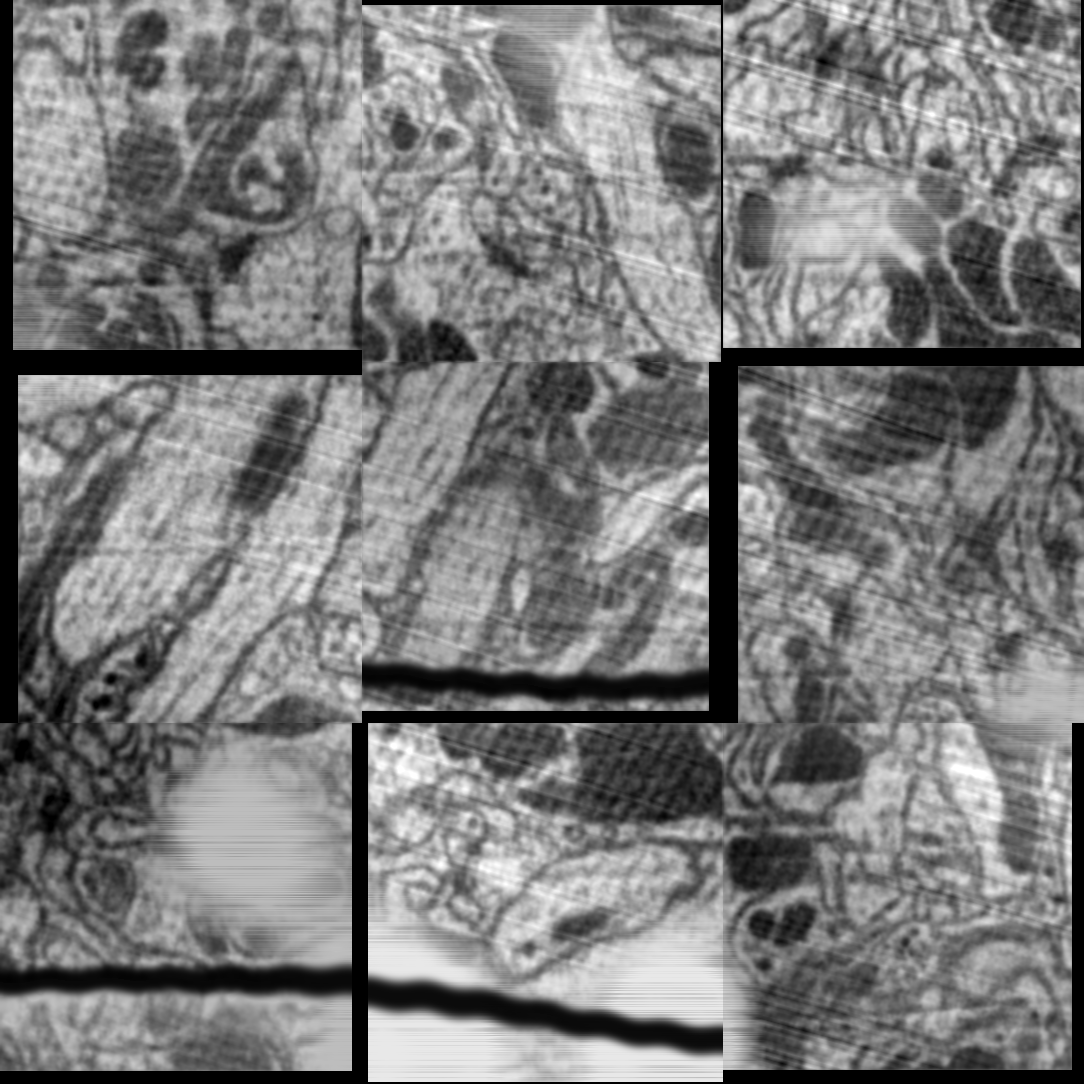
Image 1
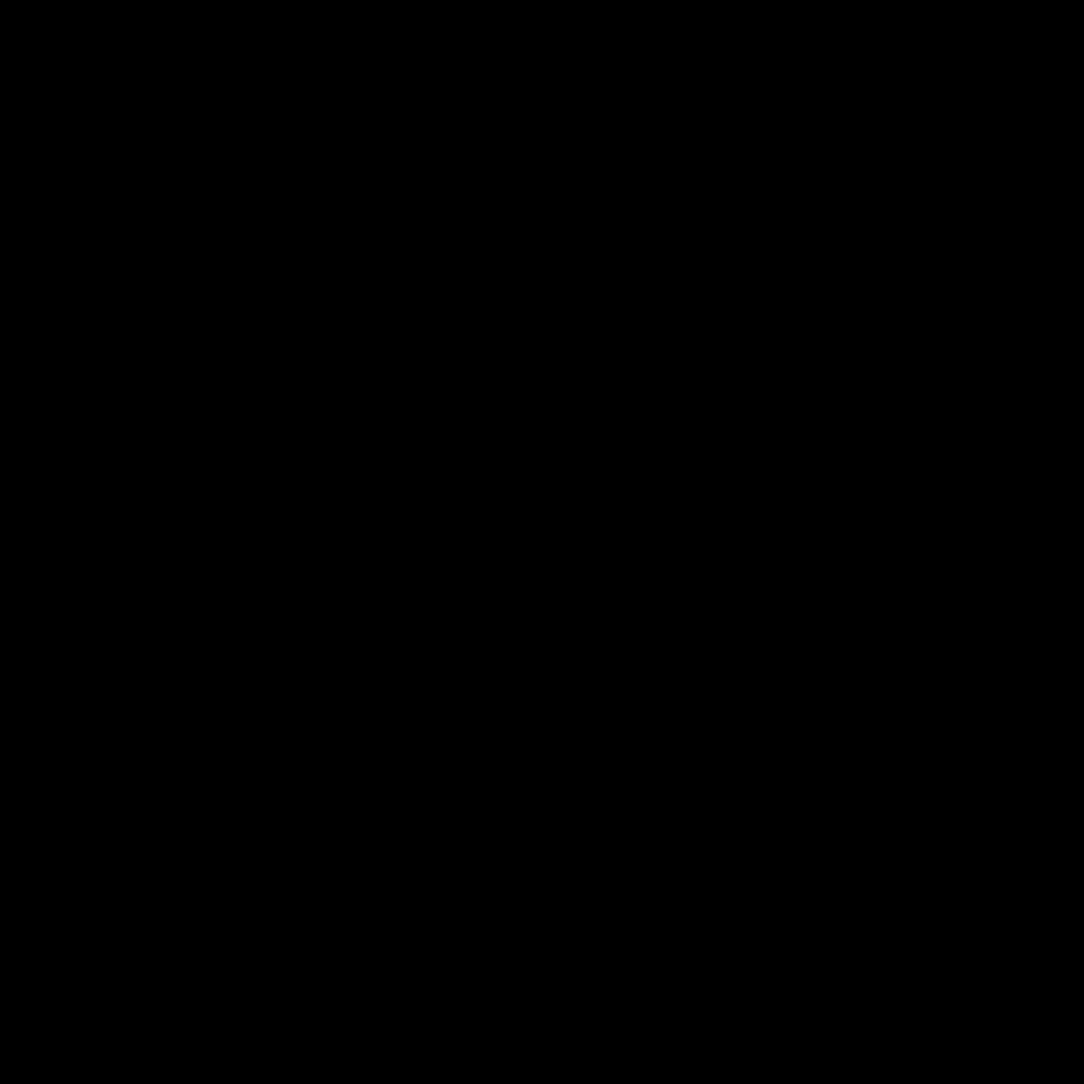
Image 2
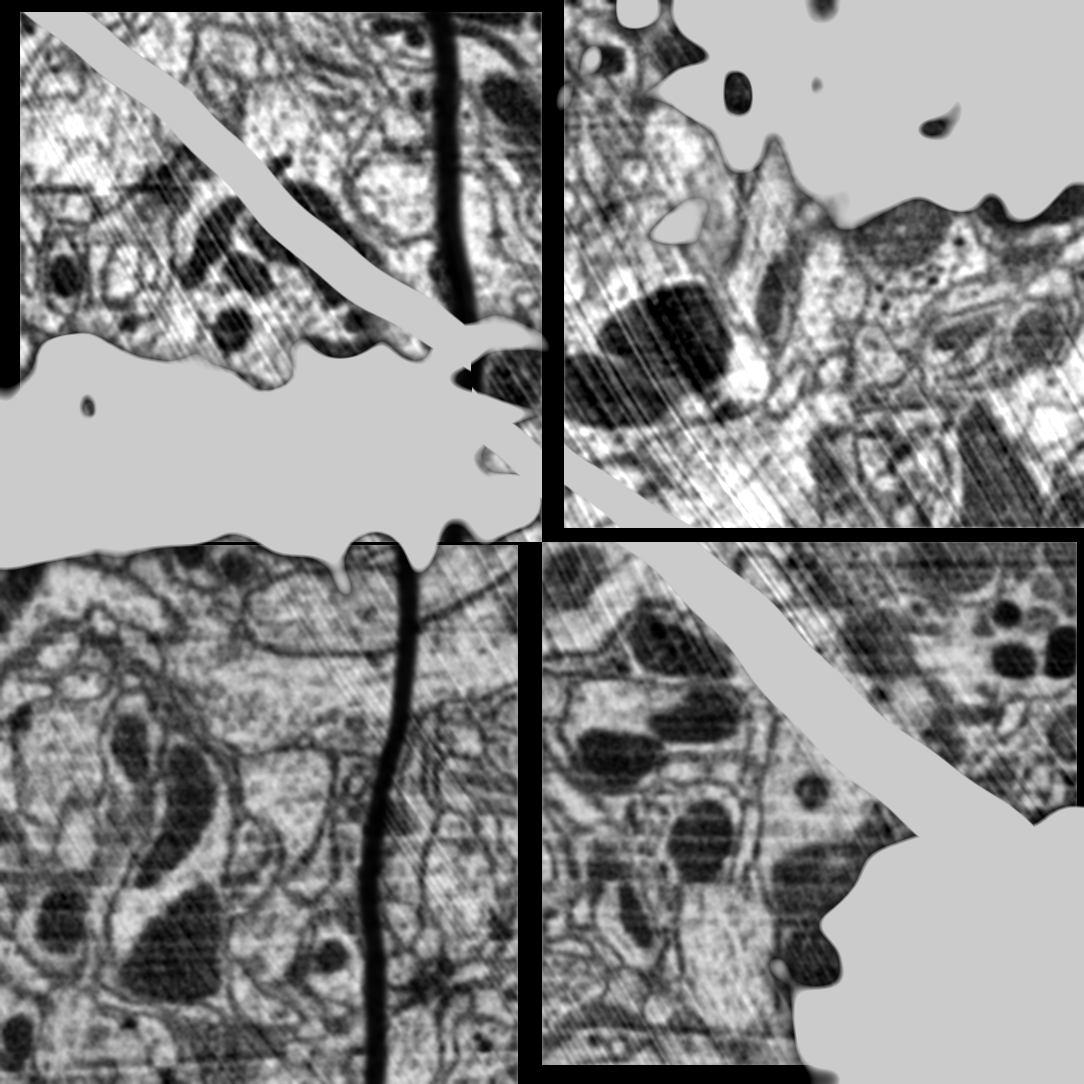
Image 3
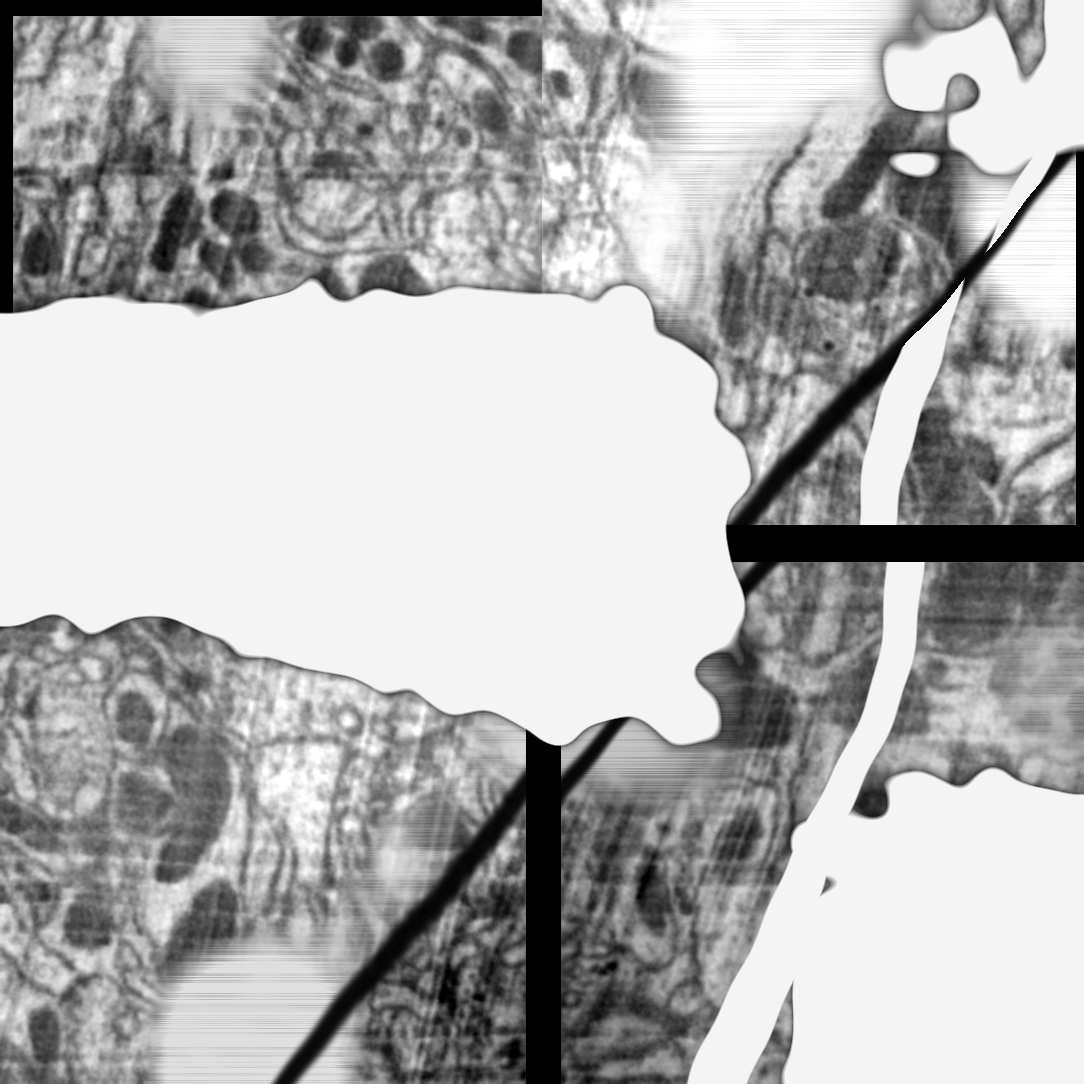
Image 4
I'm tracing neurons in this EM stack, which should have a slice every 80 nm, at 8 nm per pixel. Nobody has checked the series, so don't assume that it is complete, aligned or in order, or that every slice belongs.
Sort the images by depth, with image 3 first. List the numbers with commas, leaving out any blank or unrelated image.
3, 4, 1

